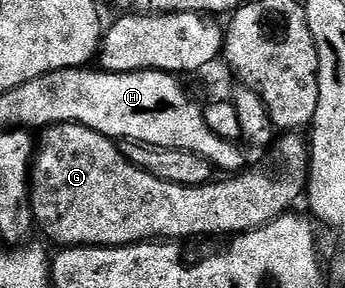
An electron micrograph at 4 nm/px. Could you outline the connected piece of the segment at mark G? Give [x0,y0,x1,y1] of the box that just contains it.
[30,124,310,248]

